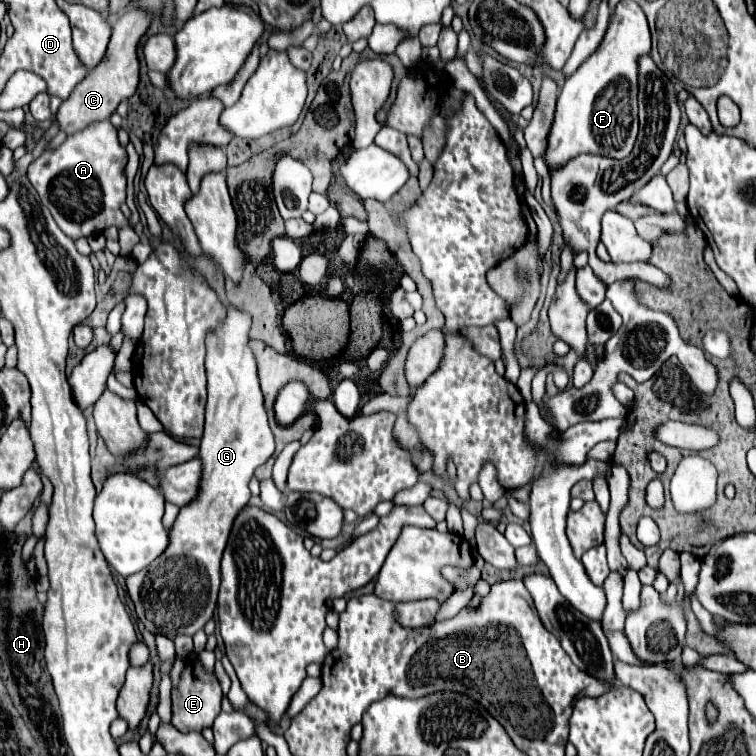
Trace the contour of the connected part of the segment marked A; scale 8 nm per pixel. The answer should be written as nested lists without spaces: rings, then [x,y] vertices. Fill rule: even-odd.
[[[99,121],[69,135],[57,149],[43,151],[29,165],[27,177],[59,229],[75,241],[79,237],[89,237],[91,233],[101,233],[111,225],[127,229],[127,219],[119,209],[125,201],[127,187],[125,165],[127,151],[117,141],[117,129],[109,121]]]

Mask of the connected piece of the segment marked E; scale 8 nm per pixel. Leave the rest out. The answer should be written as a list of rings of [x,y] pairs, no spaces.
[[[197,655],[185,659],[185,667],[181,671],[179,685],[171,691],[171,701],[173,701],[173,717],[171,723],[183,731],[203,731],[205,727],[211,727],[215,717],[221,713],[221,685],[215,673],[207,671]]]

